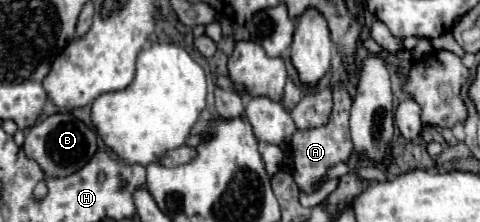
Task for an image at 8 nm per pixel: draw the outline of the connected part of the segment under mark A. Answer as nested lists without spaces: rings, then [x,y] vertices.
[[[338,82],[332,88],[334,94],[334,108],[330,114],[330,120],[324,126],[318,128],[308,128],[308,130],[296,130],[290,142],[290,150],[294,156],[294,168],[292,168],[292,178],[296,180],[296,186],[300,192],[312,194],[320,190],[320,186],[328,178],[328,170],[336,166],[338,162],[346,162],[350,156],[356,156],[350,132],[348,132],[348,118],[350,118],[350,108],[352,108],[352,96],[348,94],[346,86]]]

